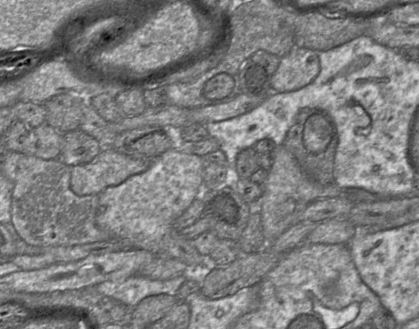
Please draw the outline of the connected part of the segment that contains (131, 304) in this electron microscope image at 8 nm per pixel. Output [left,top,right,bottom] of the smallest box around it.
[95,275,189,311]

